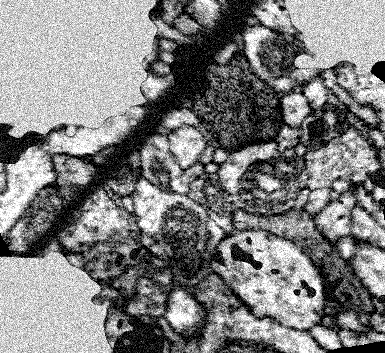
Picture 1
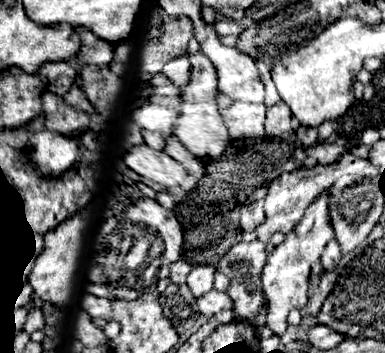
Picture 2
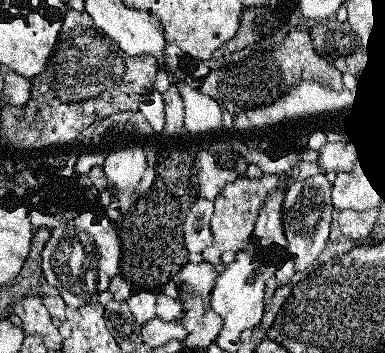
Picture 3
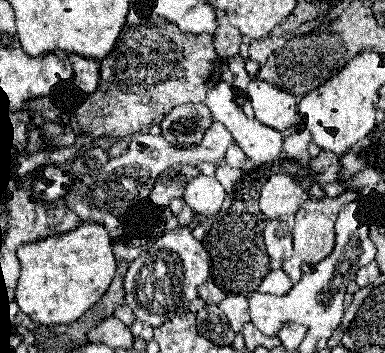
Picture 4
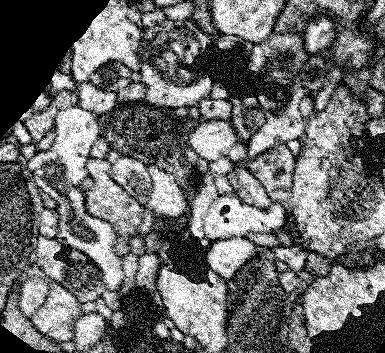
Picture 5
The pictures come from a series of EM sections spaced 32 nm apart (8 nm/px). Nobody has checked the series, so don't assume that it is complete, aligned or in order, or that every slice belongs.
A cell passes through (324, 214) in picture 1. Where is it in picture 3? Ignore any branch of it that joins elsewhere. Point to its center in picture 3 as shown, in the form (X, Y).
(37, 319)

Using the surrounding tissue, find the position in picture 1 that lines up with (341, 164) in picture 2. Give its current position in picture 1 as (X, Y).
(207, 14)

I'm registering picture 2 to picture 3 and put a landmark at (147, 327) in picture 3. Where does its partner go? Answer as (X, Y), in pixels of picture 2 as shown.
(203, 301)

